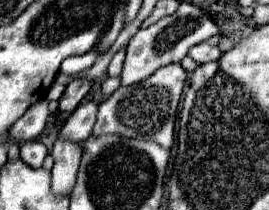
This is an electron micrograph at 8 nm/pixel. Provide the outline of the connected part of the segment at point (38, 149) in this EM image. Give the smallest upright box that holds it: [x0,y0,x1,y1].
[20,142,47,168]

